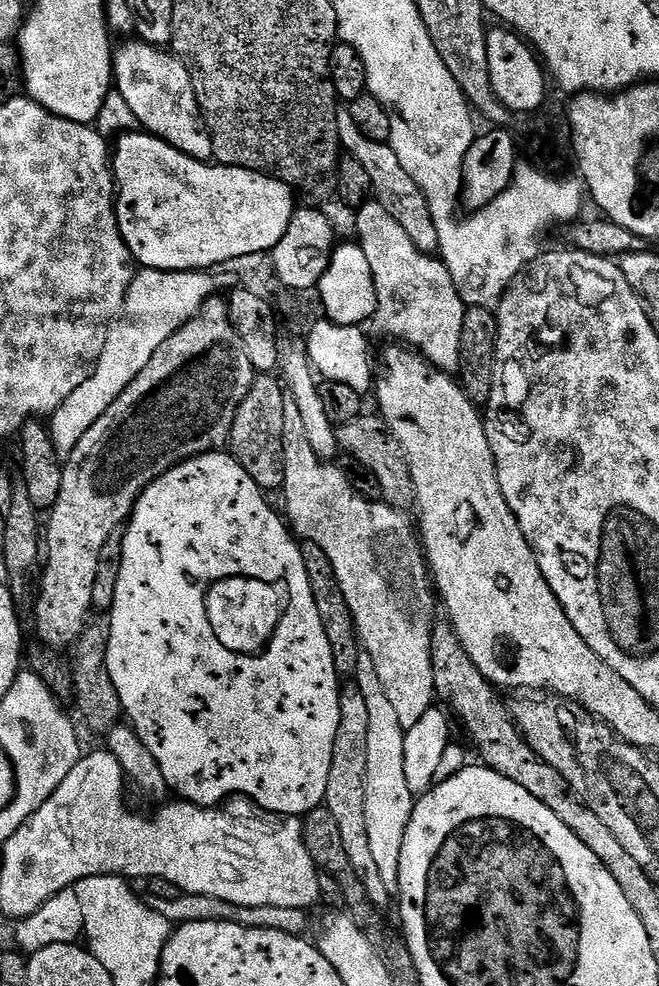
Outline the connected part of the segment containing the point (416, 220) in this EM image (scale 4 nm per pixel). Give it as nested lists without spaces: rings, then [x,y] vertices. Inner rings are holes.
[[[347,110],[338,111],[338,134],[341,149],[352,156],[354,162],[366,166],[366,174],[370,174],[375,203],[386,206],[386,210],[390,210],[390,215],[398,221],[402,230],[406,230],[406,235],[413,240],[414,246],[418,246],[418,250],[429,254],[435,253],[439,249],[438,229],[434,226],[430,206],[418,182],[414,182],[414,178],[406,174],[402,162],[398,162],[398,154],[394,154],[391,143],[383,144],[366,138],[366,134],[358,130],[358,125],[354,122],[354,118],[350,118]]]

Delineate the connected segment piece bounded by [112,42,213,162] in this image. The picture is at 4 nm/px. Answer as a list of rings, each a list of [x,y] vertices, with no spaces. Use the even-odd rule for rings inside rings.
[[[132,42],[121,43],[124,45],[115,49],[112,74],[115,91],[122,94],[130,110],[134,112],[137,125],[190,158],[211,161],[212,136],[200,115],[200,107],[186,66],[163,47],[143,42],[128,43]]]

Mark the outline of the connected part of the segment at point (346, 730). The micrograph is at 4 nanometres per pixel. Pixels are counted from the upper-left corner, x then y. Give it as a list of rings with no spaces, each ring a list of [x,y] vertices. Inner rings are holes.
[[[348,682],[341,687],[340,690],[340,721],[338,722],[338,734],[334,734],[334,754],[330,758],[330,782],[326,782],[326,794],[324,795],[323,807],[330,810],[330,814],[334,814],[334,822],[338,826],[338,834],[342,834],[342,850],[346,850],[346,858],[350,858],[350,866],[354,866],[354,874],[358,876],[358,882],[362,882],[362,886],[366,890],[368,899],[372,901],[377,909],[383,910],[390,900],[390,893],[386,890],[382,877],[378,874],[378,866],[374,863],[374,858],[370,851],[370,838],[366,834],[366,741],[370,735],[370,714],[366,710],[366,698],[362,698],[362,690],[355,682]]]

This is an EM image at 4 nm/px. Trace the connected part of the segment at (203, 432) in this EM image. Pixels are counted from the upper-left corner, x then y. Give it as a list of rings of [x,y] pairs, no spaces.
[[[216,294],[209,296],[206,303],[198,310],[198,314],[194,314],[194,318],[186,321],[178,331],[170,334],[170,338],[166,338],[166,342],[162,342],[162,346],[158,346],[158,350],[150,358],[150,362],[146,362],[142,374],[138,374],[138,378],[134,378],[134,382],[130,382],[130,386],[126,386],[126,390],[122,390],[122,394],[112,403],[110,410],[106,410],[106,414],[102,414],[102,418],[98,418],[98,422],[94,422],[94,426],[90,426],[90,430],[86,430],[86,434],[82,434],[82,442],[78,442],[78,446],[74,446],[72,453],[63,461],[62,490],[58,490],[58,502],[54,502],[54,506],[46,516],[46,531],[42,536],[43,543],[46,545],[46,563],[43,565],[40,578],[40,594],[34,605],[36,632],[40,635],[41,642],[44,643],[41,645],[47,646],[49,649],[64,650],[67,644],[67,648],[75,645],[81,632],[89,623],[88,612],[93,611],[94,578],[98,574],[98,554],[102,554],[102,546],[105,544],[106,538],[110,538],[110,534],[121,531],[122,525],[131,517],[132,507],[138,502],[138,498],[146,490],[146,486],[153,484],[159,476],[166,474],[174,466],[195,456],[200,456],[203,452],[215,452],[227,445],[234,414],[238,414],[238,406],[242,406],[242,398],[246,398],[258,373],[250,366],[250,358],[246,358],[246,350],[242,350],[238,330],[234,330],[228,313],[227,299],[220,297],[219,300],[218,297],[219,295]]]

